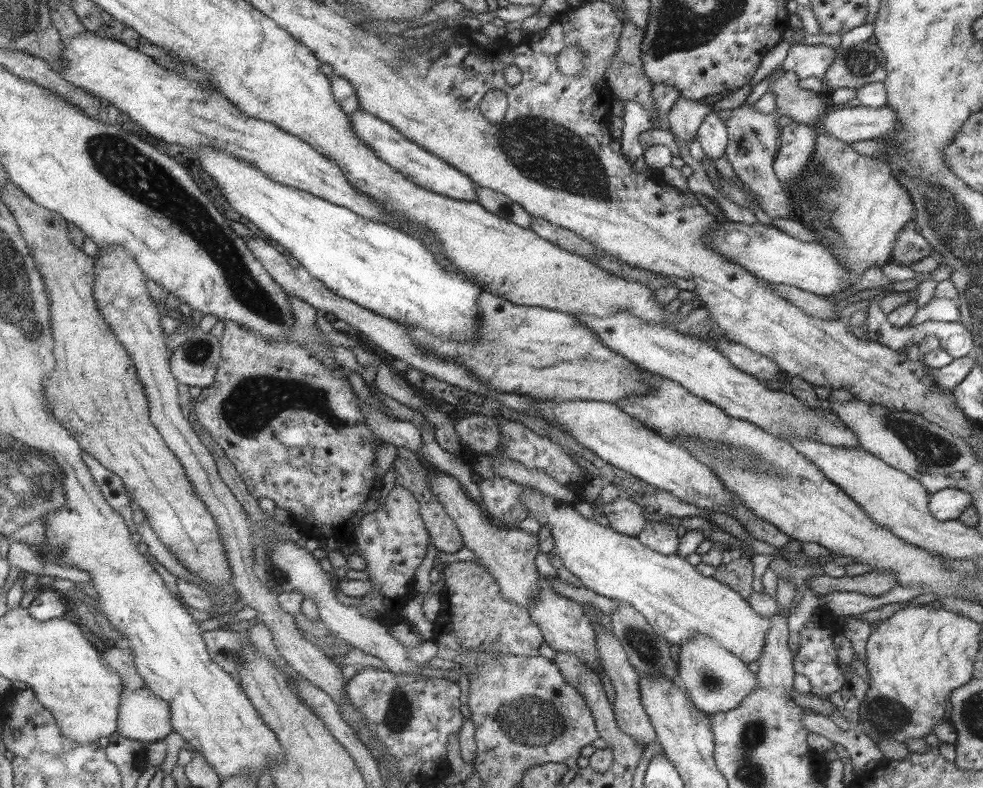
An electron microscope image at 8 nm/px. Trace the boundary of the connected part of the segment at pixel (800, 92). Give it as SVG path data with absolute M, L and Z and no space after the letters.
M774 71L769 79L768 91L775 96L775 111L788 116L793 122L815 127L830 101L823 101L817 94L797 85L797 75L791 71Z

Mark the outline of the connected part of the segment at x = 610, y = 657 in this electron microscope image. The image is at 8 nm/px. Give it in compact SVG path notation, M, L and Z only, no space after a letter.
M594 618L589 619L589 623L593 628L593 632L596 633L597 638L597 654L599 654L599 662L601 662L601 668L603 672L609 676L609 680L612 684L615 699L612 704L612 710L615 713L615 719L617 728L633 738L633 740L641 740L643 746L649 744L649 742L655 741L655 731L651 722L641 706L641 698L639 698L639 688L637 688L637 681L639 681L639 675L635 672L635 669L627 661L627 657L623 647L620 645L613 635L612 631L607 631L603 627L594 624L598 620Z

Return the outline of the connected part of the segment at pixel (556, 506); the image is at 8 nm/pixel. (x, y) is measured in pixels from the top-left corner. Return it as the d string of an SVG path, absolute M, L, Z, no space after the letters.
M531 487L522 488L521 500L527 514L540 526L549 526L553 550L581 586L611 600L627 601L652 629L678 646L695 633L710 636L721 647L752 666L761 658L765 633L771 627L768 618L760 618L744 598L731 588L705 577L676 554L665 556L633 536L605 527L594 519L583 518L571 504L557 501Z

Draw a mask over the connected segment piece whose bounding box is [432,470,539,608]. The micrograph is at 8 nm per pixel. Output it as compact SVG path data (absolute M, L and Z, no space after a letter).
M434 470L432 488L445 512L456 523L463 546L471 550L481 560L483 567L495 578L499 584L501 596L511 603L529 608L531 599L535 597L534 594L537 591L537 581L539 581L539 574L535 572L535 566L533 566L533 558L535 558L535 550L537 550L535 534L517 528L509 530L493 528L489 524L489 520L485 518L485 514L471 500L467 500L459 482L448 474Z

